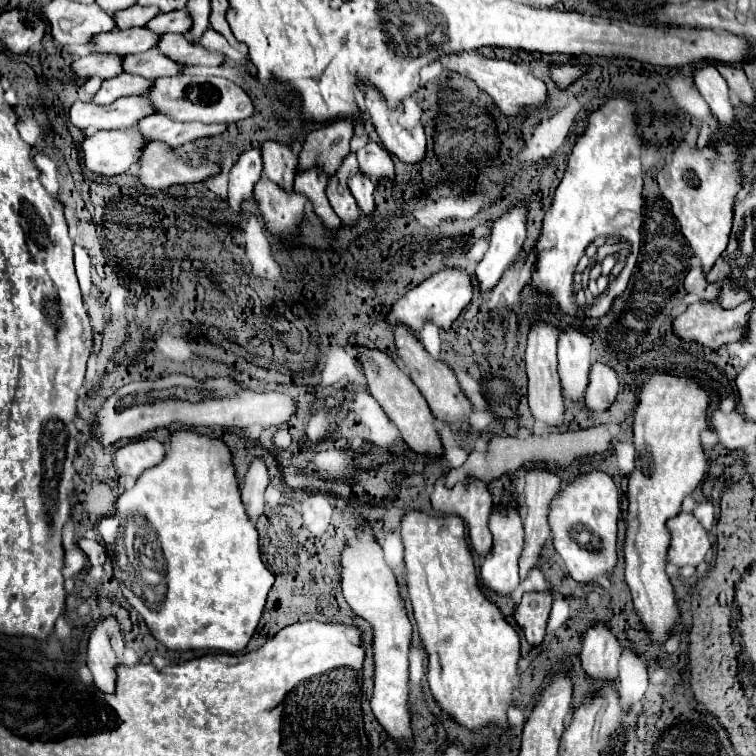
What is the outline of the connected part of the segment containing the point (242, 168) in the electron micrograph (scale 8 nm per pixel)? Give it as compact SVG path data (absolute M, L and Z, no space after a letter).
M250 149L240 155L240 159L230 169L230 185L228 185L228 205L234 213L242 215L242 205L246 205L254 195L254 185L262 175L262 159L260 149Z

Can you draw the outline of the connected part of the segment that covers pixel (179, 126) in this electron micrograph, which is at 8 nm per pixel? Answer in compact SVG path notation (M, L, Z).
M152 115L152 117L144 117L144 121L140 121L140 125L134 125L134 129L140 129L140 133L148 137L148 141L162 141L168 147L180 147L200 137L220 135L226 129L226 125L180 123L180 121L168 119L166 115Z

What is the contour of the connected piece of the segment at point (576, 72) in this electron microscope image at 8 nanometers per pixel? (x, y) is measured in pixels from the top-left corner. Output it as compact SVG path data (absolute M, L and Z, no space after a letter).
M568 63L568 65L550 65L550 73L552 73L552 79L558 87L568 87L570 83L574 83L584 71L582 67L576 67L574 63Z

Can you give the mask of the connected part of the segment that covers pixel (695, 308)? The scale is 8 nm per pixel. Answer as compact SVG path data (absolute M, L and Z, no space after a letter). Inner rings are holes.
M752 299L738 305L736 309L722 309L722 307L716 305L716 301L714 303L698 301L698 303L688 305L688 309L682 315L674 317L672 333L674 333L674 337L678 337L684 343L698 343L698 345L704 345L708 349L718 349L718 347L722 347L726 343L740 341L744 337L746 319L748 319L748 313L750 313L752 307L754 307Z

